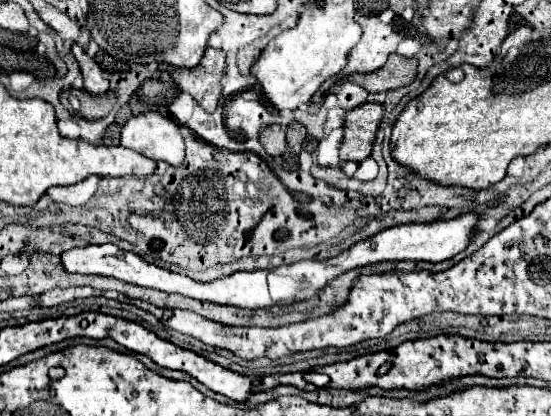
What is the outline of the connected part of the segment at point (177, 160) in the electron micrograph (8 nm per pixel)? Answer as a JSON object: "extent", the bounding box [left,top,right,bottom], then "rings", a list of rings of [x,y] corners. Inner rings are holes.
{"extent":[120,111,184,167],"rings":[[[156,111],[130,117],[122,127],[120,145],[174,167],[184,161],[184,139],[180,135],[180,125]]]}

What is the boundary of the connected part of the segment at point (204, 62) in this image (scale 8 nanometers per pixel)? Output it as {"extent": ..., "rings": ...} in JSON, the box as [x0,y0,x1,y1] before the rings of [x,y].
{"extent":[160,47,224,113],"rings":[[[208,47],[194,69],[178,69],[162,63],[160,71],[168,71],[182,93],[192,95],[206,113],[214,113],[220,99],[220,81],[224,73],[224,53]]]}

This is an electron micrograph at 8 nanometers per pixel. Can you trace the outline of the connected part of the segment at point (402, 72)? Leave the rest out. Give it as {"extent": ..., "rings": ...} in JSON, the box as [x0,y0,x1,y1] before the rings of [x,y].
{"extent":[346,53,416,93],"rings":[[[392,53],[384,67],[372,73],[352,73],[346,79],[358,83],[368,93],[382,93],[398,87],[406,87],[416,79],[416,59],[406,59],[398,53]]]}

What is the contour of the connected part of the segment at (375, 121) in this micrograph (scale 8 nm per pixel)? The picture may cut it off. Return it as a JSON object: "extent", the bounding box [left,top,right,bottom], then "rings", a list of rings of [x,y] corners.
{"extent":[340,103,384,163],"rings":[[[364,103],[346,113],[340,161],[360,163],[370,155],[382,115],[384,107],[380,103]]]}

